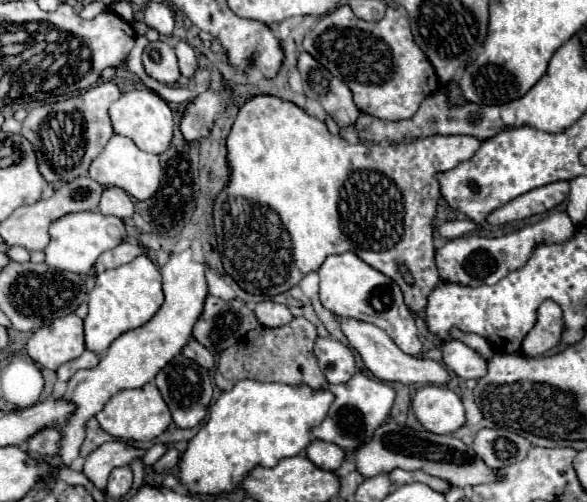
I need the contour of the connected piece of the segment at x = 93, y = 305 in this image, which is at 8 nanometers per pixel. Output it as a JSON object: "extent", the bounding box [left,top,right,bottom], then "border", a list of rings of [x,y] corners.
{"extent":[85,256,163,354],"border":[[[139,256],[129,264],[97,274],[97,284],[89,294],[89,314],[85,318],[85,344],[95,354],[105,354],[115,338],[143,326],[163,304],[161,272],[147,256]]]}

